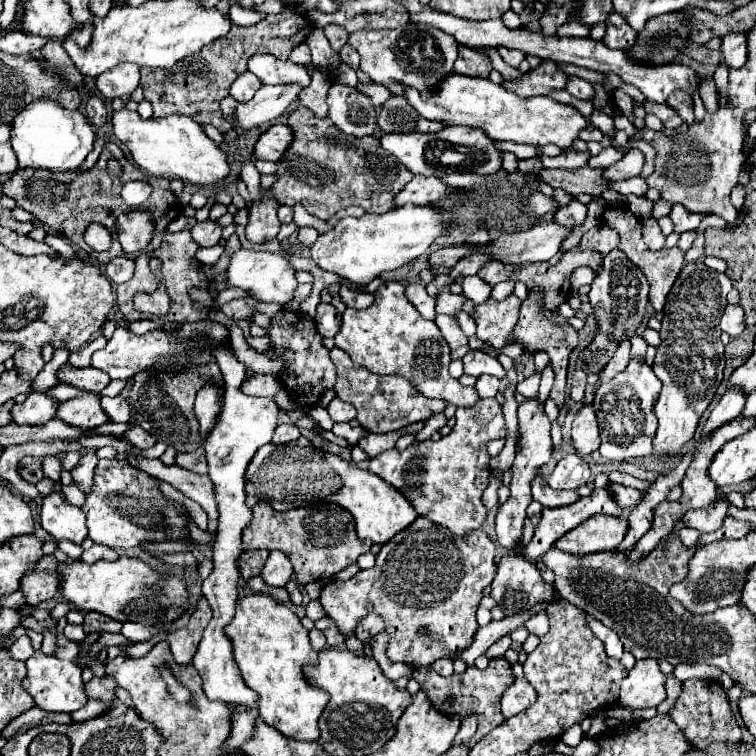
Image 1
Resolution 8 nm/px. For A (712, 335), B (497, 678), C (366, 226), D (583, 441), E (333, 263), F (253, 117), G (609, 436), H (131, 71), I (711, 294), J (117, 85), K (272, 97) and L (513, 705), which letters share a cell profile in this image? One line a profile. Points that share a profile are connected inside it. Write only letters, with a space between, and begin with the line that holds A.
A I
B
C E
D
F K
G
H J
L

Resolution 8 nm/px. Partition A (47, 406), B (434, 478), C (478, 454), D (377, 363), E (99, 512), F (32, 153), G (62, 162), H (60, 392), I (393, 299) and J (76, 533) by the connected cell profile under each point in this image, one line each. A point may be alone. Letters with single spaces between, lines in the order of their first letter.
A
B C
D I
E
F G
H
J

